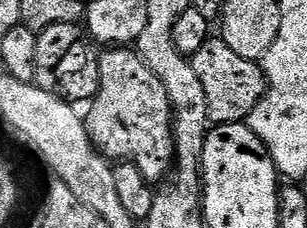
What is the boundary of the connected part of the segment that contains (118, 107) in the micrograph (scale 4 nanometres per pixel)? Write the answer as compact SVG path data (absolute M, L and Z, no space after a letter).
M109 48L100 53L98 97L86 113L88 138L96 150L109 162L138 167L148 181L163 182L172 172L176 144L172 138L172 104L158 75L131 48Z

